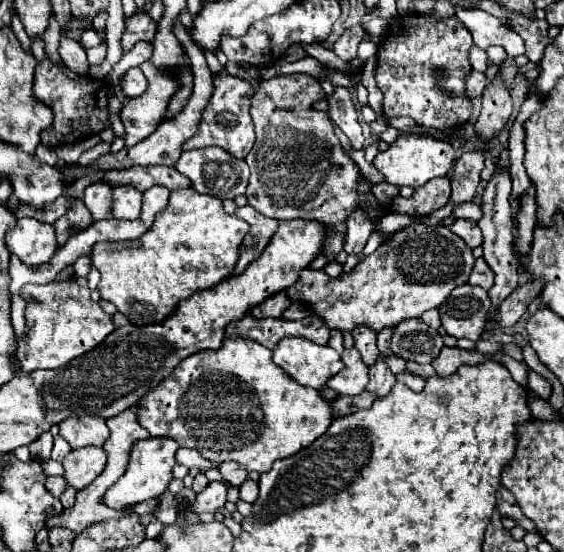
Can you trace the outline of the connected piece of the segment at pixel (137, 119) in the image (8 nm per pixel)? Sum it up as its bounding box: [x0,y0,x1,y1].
[121,61,181,147]

